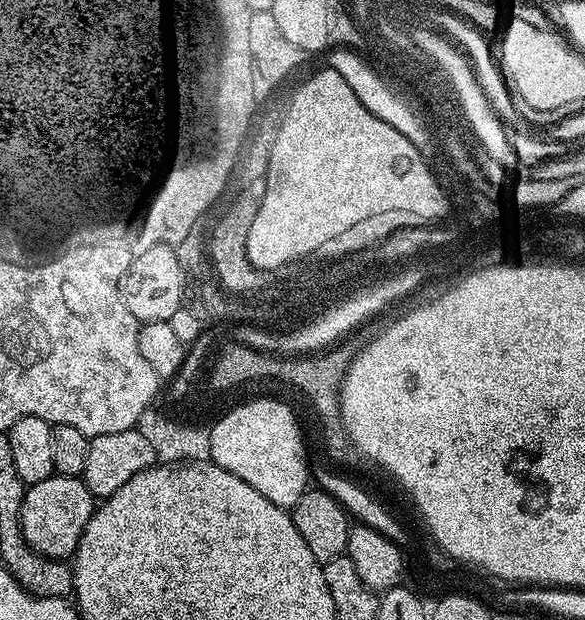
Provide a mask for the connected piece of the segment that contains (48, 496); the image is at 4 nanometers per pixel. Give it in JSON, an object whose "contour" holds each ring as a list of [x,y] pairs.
{"contour":[[[53,475],[49,479],[41,479],[41,483],[33,483],[26,486],[23,491],[21,503],[21,519],[19,531],[21,540],[29,543],[33,551],[45,555],[54,561],[67,561],[74,558],[75,549],[79,546],[81,535],[89,523],[89,519],[95,514],[97,499],[89,491],[89,487],[83,482],[82,477],[61,477]]]}

